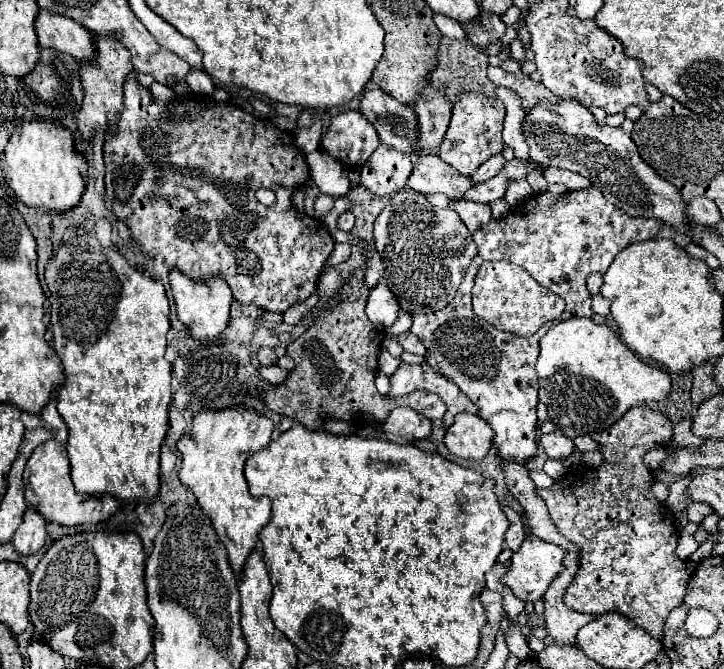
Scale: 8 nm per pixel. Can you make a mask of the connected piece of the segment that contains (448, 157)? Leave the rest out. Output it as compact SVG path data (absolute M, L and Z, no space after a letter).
M462 94L462 98L452 108L450 128L446 132L444 142L438 148L438 156L454 166L464 176L470 176L490 156L502 152L502 122L504 122L504 104L500 100L490 100L482 94Z

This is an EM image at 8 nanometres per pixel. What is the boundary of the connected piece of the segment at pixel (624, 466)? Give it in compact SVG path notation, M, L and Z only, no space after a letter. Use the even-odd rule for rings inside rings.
M636 406L612 428L596 434L594 440L602 444L604 464L600 468L572 468L552 488L538 490L556 528L582 550L580 568L564 594L564 604L576 612L592 616L618 612L660 640L668 614L684 604L690 576L686 574L686 562L676 556L680 540L676 518L670 508L658 502L652 494L650 488L654 484L654 476L642 464L642 456L654 448L668 446L668 440L672 440L672 422L660 412Z

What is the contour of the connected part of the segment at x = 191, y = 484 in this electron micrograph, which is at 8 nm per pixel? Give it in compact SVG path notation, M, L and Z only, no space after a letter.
M228 408L220 412L200 412L190 430L178 440L178 450L182 452L182 468L178 478L188 492L196 496L202 512L212 520L212 526L228 550L228 562L234 570L236 580L242 580L244 562L252 554L260 530L270 520L270 500L252 498L248 492L248 482L244 478L246 458L268 446L274 424L270 418L256 414L254 410Z

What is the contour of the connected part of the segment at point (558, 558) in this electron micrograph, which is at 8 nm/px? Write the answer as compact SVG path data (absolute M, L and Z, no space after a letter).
M534 534L526 536L526 540L522 542L522 546L518 548L518 552L514 552L512 556L512 566L510 570L504 574L502 578L502 584L508 586L512 590L512 594L516 598L520 598L522 602L530 604L530 602L536 602L544 596L544 592L548 590L550 582L566 568L564 566L564 558L566 558L566 550L556 546L556 544L548 544L548 542L542 542L540 538L536 538Z

